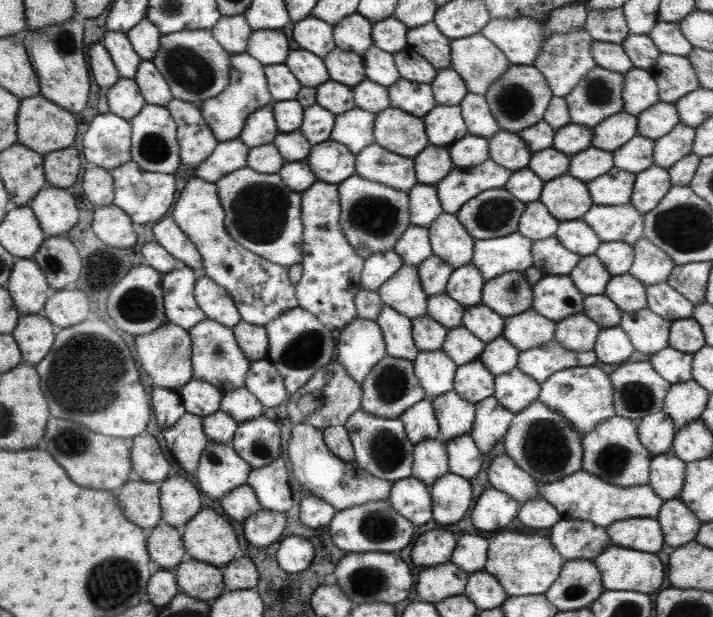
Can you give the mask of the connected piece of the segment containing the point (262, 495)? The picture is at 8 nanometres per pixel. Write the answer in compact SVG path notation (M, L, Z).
M280 456L261 468L250 469L246 483L253 489L261 509L285 512L291 508L287 468Z

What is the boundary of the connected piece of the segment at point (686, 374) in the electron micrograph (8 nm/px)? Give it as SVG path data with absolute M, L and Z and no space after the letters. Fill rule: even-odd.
M670 347L653 353L649 358L651 368L663 381L669 382L670 385L692 379L691 361L692 355L681 353Z

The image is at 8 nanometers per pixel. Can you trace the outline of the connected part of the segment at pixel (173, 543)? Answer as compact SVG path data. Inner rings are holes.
M162 520L151 529L150 536L146 538L146 550L153 568L174 571L185 560L180 533L180 529L174 529Z

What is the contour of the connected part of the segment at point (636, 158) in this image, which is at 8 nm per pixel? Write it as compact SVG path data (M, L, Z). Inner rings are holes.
M636 134L611 152L613 167L636 175L652 165L652 148L651 139Z

